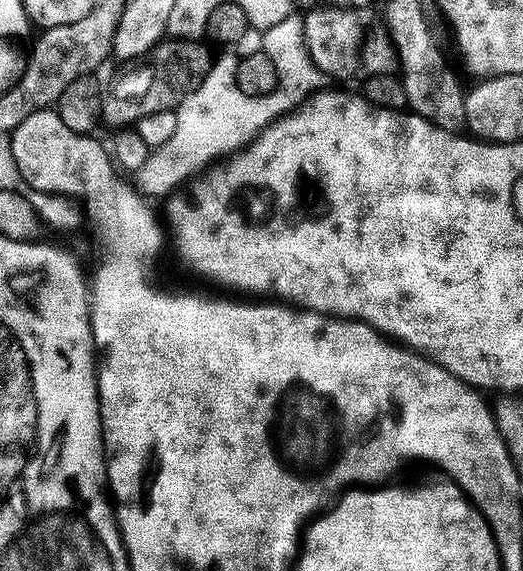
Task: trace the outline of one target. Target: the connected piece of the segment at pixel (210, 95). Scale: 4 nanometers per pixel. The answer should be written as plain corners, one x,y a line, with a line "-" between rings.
232,53
222,54
220,60
216,59
211,64
208,72
212,75
212,87
197,85
196,90
185,97
188,103
180,100
175,108
177,128
174,129
174,135
155,152
156,185
162,191
170,190
176,179
182,178
191,167
214,158
219,151
224,151
227,147
235,148
243,144
253,133
259,132
280,116
287,115
289,111
300,106
296,99
300,91
296,91
296,87
280,91
280,95
276,95
276,107
272,107
272,103
268,103
268,107
264,107
264,103
244,103
246,93
240,95
242,88
236,91
237,87
232,87

